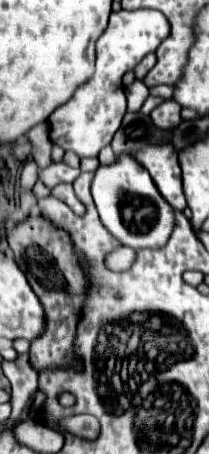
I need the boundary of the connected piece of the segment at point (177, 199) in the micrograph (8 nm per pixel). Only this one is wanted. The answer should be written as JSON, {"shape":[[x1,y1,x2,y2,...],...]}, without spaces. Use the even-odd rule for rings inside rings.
{"shape":[[165,142,159,146,145,146,135,154,135,160,147,168,153,182,157,184,163,198,177,210,185,210,185,194,181,184,181,166,175,154,175,148]]}

